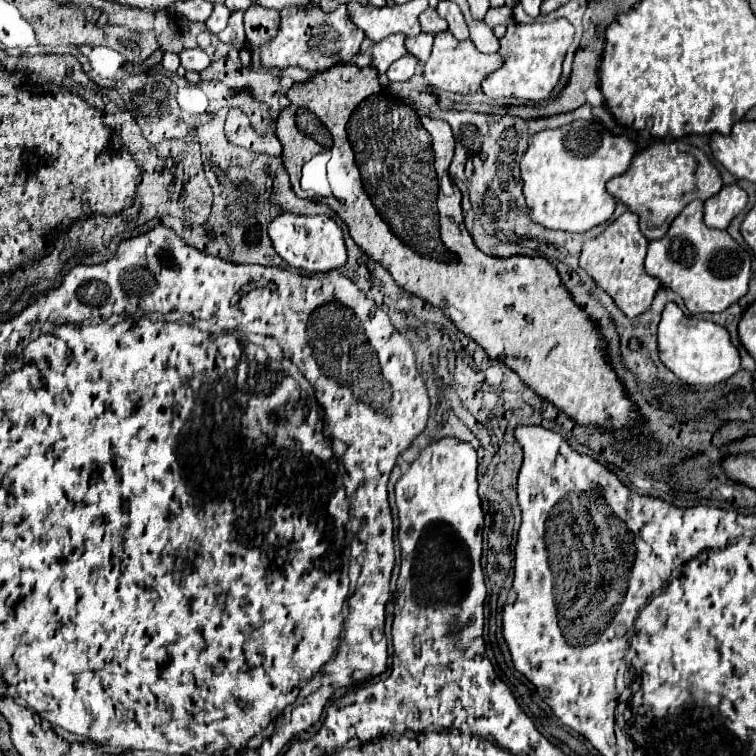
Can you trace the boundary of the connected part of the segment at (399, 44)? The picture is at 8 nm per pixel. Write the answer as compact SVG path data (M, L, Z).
M394 33L390 35L388 39L380 41L380 43L374 43L372 49L364 55L358 55L356 57L356 65L358 67L376 67L378 73L386 73L386 69L396 61L400 59L402 55L406 55L406 49L404 49L404 35L400 33Z

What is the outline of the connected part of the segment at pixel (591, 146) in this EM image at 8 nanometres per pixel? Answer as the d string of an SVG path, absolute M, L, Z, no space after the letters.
M578 119L566 127L546 129L532 135L528 143L528 151L520 161L524 197L526 197L526 205L532 209L532 219L548 229L560 229L572 233L582 233L596 225L606 223L616 209L616 199L606 191L606 183L612 177L626 173L634 155L636 155L636 143L624 135L608 133L608 129L600 121Z

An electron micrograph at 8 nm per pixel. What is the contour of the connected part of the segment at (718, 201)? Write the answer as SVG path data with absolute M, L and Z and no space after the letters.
M738 185L722 187L718 195L704 201L704 223L714 229L726 229L730 221L746 207L746 191Z

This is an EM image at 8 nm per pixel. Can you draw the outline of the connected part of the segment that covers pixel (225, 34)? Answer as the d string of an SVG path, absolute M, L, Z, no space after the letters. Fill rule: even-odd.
M236 11L230 15L230 21L226 25L226 29L218 35L222 43L228 43L228 45L234 45L238 49L242 49L246 45L246 39L244 39L244 25L242 25L242 17L244 17L244 11Z

